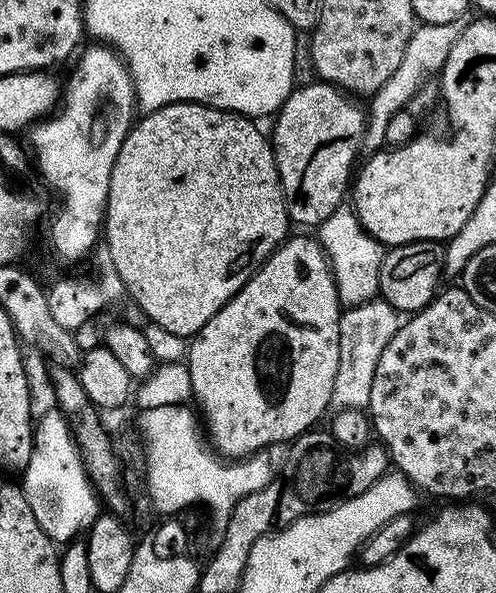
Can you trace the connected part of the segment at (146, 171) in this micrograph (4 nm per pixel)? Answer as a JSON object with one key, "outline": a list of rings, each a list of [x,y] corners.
{"outline":[[[168,104],[164,108],[141,115],[133,123],[118,150],[114,170],[110,174],[106,219],[102,224],[103,235],[108,235],[106,247],[118,274],[121,275],[127,295],[136,299],[137,306],[145,312],[149,321],[157,323],[171,334],[191,338],[200,332],[202,326],[206,326],[206,322],[210,322],[210,318],[214,318],[214,314],[218,314],[218,310],[222,310],[222,306],[226,306],[226,302],[234,294],[238,294],[238,290],[242,290],[244,283],[290,235],[290,221],[280,185],[280,175],[276,169],[276,156],[272,153],[269,137],[265,133],[263,136],[252,124],[255,123],[247,116],[226,112],[222,108],[212,108],[209,104]]]}

